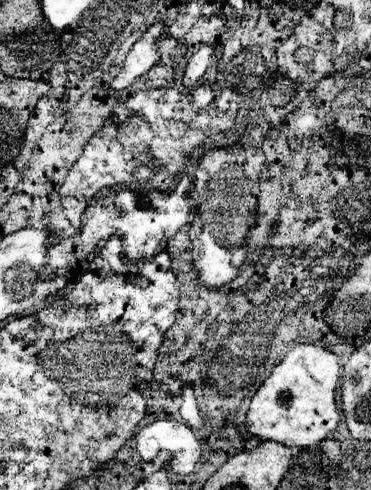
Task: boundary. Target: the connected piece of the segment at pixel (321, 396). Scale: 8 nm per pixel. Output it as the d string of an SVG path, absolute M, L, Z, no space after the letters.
M297 344L261 384L251 398L247 412L247 432L259 440L281 442L287 448L311 448L317 446L339 424L339 412L335 404L335 390L339 380L339 356L315 346Z

